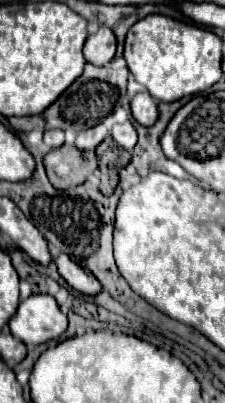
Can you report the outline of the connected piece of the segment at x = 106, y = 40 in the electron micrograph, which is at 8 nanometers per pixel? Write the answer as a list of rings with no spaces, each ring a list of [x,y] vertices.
[[[100,28],[96,34],[88,36],[84,44],[84,58],[94,66],[106,66],[116,54],[116,36],[110,28]]]

